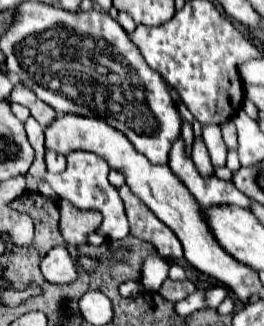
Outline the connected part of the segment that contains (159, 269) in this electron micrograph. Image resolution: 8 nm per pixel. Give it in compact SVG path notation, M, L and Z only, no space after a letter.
M148 256L142 268L141 283L145 290L150 292L157 292L162 284L168 280L168 270L170 264L164 258L158 256Z

